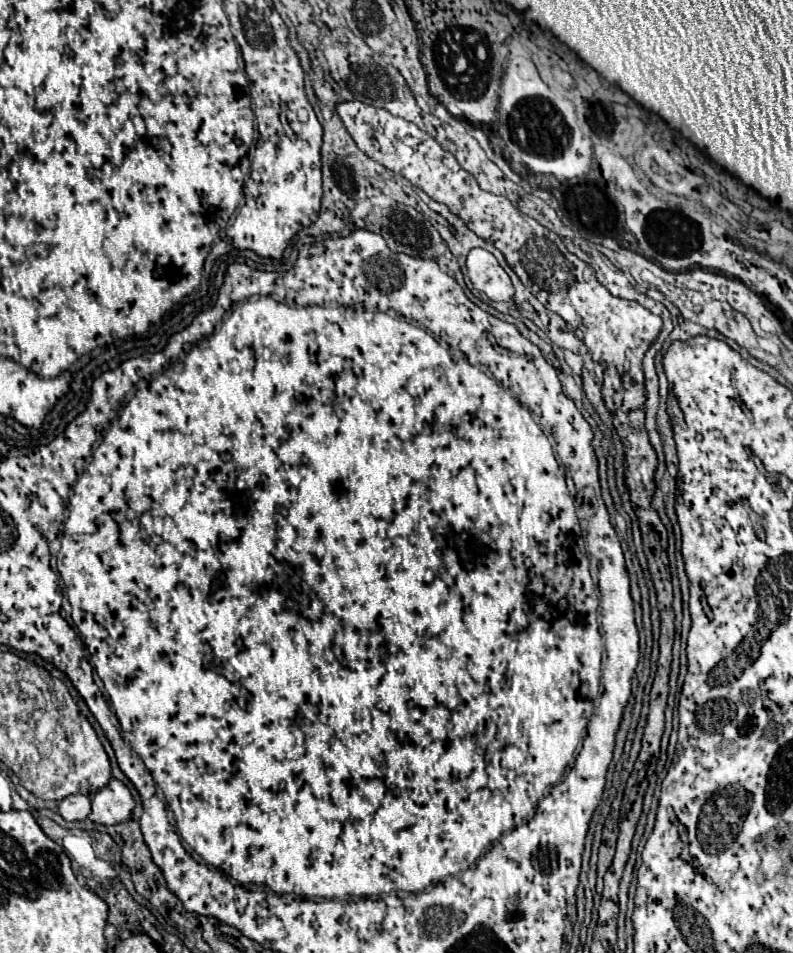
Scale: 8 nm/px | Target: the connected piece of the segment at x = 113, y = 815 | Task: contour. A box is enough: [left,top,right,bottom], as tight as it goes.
[90,779,136,825]

